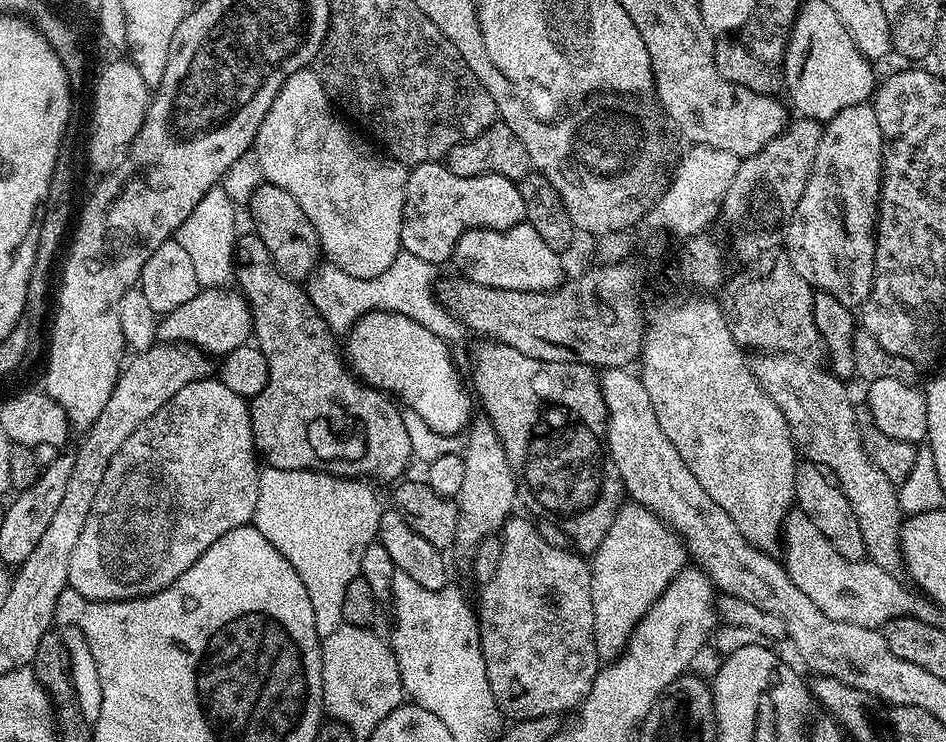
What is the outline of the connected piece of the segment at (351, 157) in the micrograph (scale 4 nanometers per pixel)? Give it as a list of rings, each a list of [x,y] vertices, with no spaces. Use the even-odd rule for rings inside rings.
[[[311,67],[303,68],[282,82],[276,97],[270,102],[270,108],[256,131],[254,151],[260,163],[261,177],[267,183],[286,190],[286,194],[302,206],[302,214],[306,214],[310,226],[316,231],[323,255],[325,252],[328,255],[325,257],[346,274],[369,280],[390,270],[396,255],[402,250],[400,235],[410,168],[377,150],[363,135],[355,136],[339,118],[316,71]]]

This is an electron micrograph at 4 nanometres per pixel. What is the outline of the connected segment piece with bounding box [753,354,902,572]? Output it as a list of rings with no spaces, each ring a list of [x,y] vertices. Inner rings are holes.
[[[790,354],[779,359],[780,362],[760,362],[753,367],[753,375],[758,385],[777,406],[788,426],[788,435],[795,445],[795,449],[809,463],[818,464],[826,469],[835,479],[836,483],[847,496],[847,501],[858,521],[858,528],[862,533],[865,555],[873,564],[881,566],[888,571],[895,571],[901,563],[899,531],[902,523],[899,493],[897,487],[892,485],[876,466],[870,462],[861,444],[860,421],[856,418],[856,412],[852,400],[838,376],[829,371],[822,372],[800,360],[797,355]]]

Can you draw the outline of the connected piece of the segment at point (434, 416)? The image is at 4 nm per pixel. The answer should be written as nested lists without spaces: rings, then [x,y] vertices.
[[[373,310],[365,312],[352,325],[346,338],[348,338],[348,360],[352,363],[353,370],[361,376],[360,380],[369,389],[380,392],[386,390],[394,394],[400,398],[402,403],[410,406],[411,410],[438,434],[452,436],[462,428],[469,427],[468,420],[472,404],[474,408],[473,399],[465,383],[463,386],[460,382],[460,376],[456,373],[456,364],[452,361],[451,354],[448,353],[449,345],[430,330],[426,330],[426,326],[422,326],[398,312]]]

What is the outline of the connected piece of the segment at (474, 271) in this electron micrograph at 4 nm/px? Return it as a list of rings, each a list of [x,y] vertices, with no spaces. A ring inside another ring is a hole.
[[[526,222],[516,224],[506,232],[492,229],[466,232],[456,245],[455,259],[460,259],[460,268],[467,279],[482,286],[502,290],[548,293],[559,289],[564,280],[564,268],[560,265],[561,253],[550,250],[538,235],[538,230]]]

